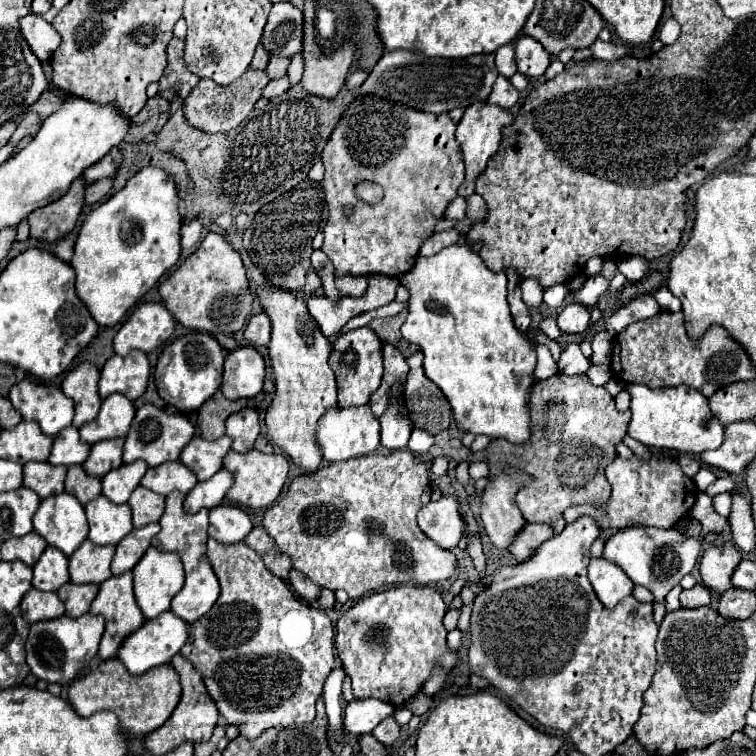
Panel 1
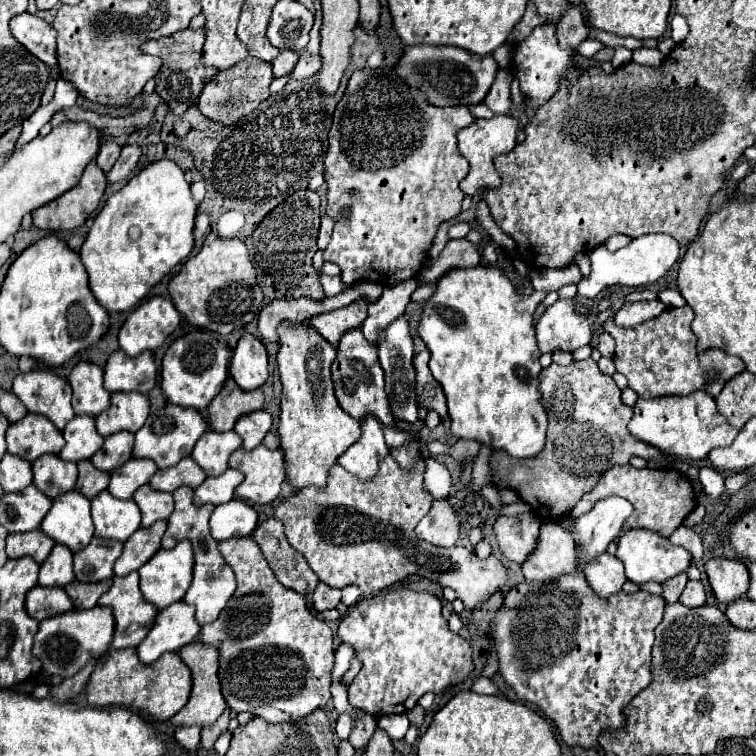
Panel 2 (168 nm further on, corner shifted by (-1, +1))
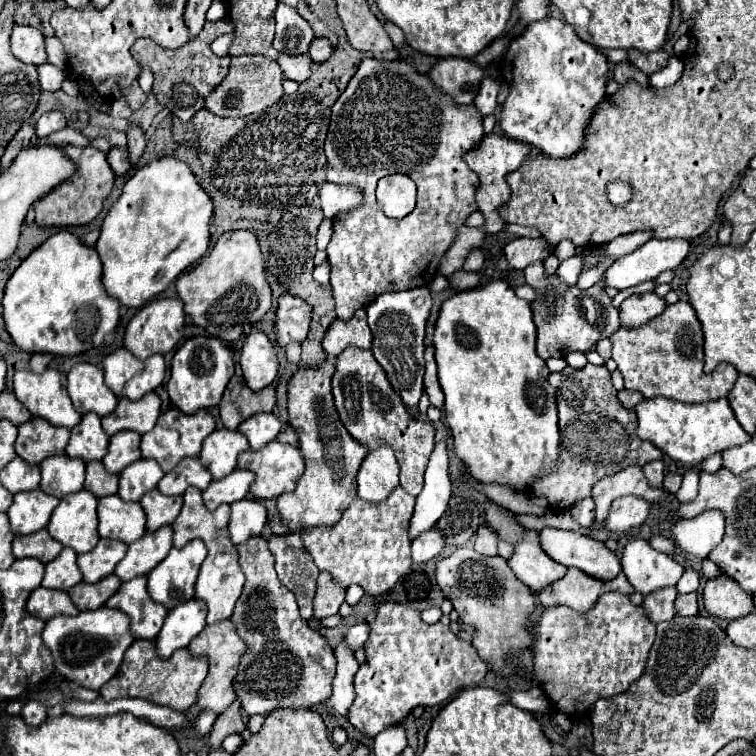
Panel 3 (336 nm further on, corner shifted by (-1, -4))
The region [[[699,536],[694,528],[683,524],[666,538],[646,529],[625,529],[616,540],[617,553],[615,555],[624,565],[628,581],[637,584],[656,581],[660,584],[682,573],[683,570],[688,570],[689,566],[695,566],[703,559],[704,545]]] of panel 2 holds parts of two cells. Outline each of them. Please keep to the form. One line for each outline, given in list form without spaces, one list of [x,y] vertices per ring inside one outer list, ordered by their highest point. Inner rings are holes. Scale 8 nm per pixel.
[[[682,524],[674,533],[666,537],[666,539],[672,545],[684,547],[684,549],[689,551],[689,554],[691,554],[689,566],[695,566],[696,563],[699,563],[703,559],[704,555],[704,545],[699,536],[694,528]]]
[[[632,528],[624,530],[616,540],[617,553],[624,565],[625,576],[628,581],[642,584],[647,582],[664,583],[667,579],[675,577],[683,570],[688,570],[691,554],[684,547],[672,545],[669,540],[653,531]]]

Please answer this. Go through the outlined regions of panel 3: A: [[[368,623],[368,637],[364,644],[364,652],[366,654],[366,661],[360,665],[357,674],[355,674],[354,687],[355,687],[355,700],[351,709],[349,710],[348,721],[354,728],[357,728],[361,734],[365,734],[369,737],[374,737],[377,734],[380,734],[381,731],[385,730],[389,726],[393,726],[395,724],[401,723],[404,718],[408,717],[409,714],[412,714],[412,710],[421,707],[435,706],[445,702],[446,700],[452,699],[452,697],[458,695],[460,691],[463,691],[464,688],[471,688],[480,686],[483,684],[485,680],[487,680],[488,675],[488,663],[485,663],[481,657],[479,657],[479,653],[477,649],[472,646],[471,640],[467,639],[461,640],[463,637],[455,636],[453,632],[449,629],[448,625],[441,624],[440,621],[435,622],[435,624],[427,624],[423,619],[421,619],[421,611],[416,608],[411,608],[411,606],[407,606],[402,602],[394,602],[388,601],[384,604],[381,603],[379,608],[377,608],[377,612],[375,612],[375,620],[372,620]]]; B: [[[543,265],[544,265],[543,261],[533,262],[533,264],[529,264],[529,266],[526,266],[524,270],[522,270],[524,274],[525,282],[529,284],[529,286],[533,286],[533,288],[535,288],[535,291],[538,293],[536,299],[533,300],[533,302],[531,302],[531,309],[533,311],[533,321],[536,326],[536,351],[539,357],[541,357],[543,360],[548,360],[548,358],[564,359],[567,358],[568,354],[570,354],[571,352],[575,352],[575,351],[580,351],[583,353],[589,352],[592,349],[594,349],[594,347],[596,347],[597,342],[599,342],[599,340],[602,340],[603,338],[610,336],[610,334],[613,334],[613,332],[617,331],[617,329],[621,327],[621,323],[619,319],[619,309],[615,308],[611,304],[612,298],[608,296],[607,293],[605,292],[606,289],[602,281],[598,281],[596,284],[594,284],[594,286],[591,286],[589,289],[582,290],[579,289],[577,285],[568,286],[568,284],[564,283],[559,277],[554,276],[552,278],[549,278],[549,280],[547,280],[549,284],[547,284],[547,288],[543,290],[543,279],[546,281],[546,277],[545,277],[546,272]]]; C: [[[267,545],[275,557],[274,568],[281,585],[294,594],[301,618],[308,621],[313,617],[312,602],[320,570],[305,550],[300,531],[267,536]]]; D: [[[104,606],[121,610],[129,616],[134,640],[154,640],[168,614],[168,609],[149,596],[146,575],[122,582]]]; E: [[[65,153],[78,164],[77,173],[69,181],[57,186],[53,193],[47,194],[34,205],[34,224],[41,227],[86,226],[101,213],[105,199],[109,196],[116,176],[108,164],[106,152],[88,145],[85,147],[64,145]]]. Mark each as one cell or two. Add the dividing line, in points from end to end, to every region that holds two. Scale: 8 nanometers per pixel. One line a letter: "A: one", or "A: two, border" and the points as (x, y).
A: one
B: one
C: one
D: one
E: one

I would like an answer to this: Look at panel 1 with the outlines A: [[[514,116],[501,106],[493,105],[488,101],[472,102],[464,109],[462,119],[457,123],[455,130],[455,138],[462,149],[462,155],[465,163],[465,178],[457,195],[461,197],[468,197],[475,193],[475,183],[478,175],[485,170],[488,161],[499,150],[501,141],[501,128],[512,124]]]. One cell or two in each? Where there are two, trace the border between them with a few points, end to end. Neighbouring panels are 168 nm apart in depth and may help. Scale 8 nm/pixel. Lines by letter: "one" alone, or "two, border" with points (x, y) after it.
A: one

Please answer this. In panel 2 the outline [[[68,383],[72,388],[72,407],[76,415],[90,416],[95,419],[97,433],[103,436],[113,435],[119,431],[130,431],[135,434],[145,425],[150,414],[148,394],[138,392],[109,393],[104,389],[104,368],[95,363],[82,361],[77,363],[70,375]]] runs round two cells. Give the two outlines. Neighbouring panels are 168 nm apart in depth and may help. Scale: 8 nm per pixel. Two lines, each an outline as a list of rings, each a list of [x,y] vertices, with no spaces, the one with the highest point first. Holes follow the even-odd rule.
[[[87,361],[77,363],[68,376],[68,383],[76,415],[95,418],[109,409],[112,393],[104,389],[104,368]]]
[[[138,392],[112,393],[109,409],[95,417],[97,433],[103,436],[119,431],[135,434],[145,425],[150,414],[148,394]]]

